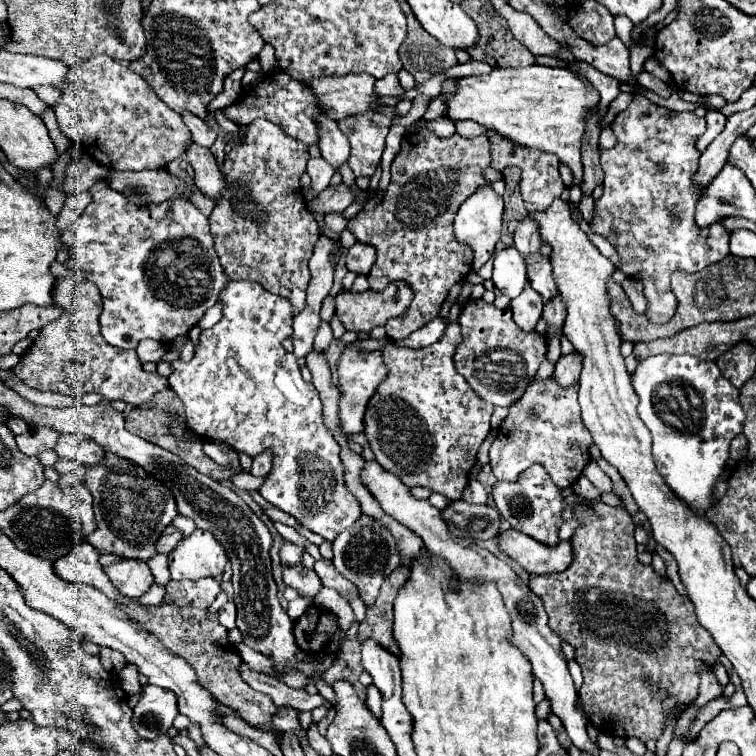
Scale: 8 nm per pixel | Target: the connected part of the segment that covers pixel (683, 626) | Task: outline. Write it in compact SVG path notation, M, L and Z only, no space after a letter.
M592 501L592 507L574 505L574 517L578 517L580 527L572 537L572 565L564 573L532 575L528 587L542 599L550 617L548 625L576 651L576 661L584 675L578 703L588 721L600 733L612 737L658 739L668 711L662 709L662 701L654 699L654 693L666 689L670 697L678 699L678 707L694 701L698 697L700 673L710 669L710 663L716 663L722 653L716 649L712 637L708 637L708 631L696 621L692 601L678 595L670 579L662 579L650 565L642 565L636 559L634 525L626 509Z

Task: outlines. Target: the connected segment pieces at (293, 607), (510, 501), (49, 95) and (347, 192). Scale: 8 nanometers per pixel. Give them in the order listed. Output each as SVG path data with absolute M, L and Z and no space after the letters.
M298 597L298 599L294 599L294 601L288 603L286 613L290 615L290 619L298 619L300 613L304 613L310 605L312 605L312 597Z
M532 465L532 469L526 469L514 483L498 481L492 487L492 499L496 503L496 509L512 525L512 529L522 531L544 545L560 543L558 529L564 523L564 517L562 517L564 497L562 497L562 489L558 489L554 481L550 481L542 465Z
M40 85L40 87L34 87L34 93L46 101L48 105L54 105L56 99L60 99L60 91L56 87L50 87L50 85Z
M328 185L318 197L316 197L316 201L312 201L312 203L308 203L312 209L316 209L316 211L322 211L322 213L332 213L332 211L338 211L338 213L342 213L352 201L354 201L354 197L356 197L356 193L348 187L348 185L336 185L336 187L332 187L332 185Z

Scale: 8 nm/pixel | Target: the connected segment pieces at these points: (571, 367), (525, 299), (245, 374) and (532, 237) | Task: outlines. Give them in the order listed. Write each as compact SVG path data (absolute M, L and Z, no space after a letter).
M572 351L558 359L552 379L558 381L560 385L574 385L574 383L578 383L580 369L582 369L582 357L578 351Z
M530 285L524 287L522 295L510 301L510 309L514 313L514 323L524 331L524 333L532 333L536 329L536 323L542 317L542 297L540 293L536 293Z
M230 281L220 293L220 301L224 303L224 317L212 329L200 333L194 357L188 363L182 359L170 361L172 373L168 383L184 403L186 425L196 435L226 443L236 453L256 457L270 451L272 469L258 493L280 511L292 515L302 527L332 541L338 533L348 529L362 511L356 497L346 489L344 467L340 465L340 445L336 445L332 431L322 421L320 395L311 382L302 379L296 357L282 347L282 339L292 335L292 305L288 299L274 295L252 281Z
M530 215L522 217L516 225L516 231L512 235L514 247L526 257L532 251L540 249L540 233L536 233L536 221L532 221Z

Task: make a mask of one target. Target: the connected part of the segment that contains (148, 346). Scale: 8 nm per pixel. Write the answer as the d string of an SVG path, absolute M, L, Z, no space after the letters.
M144 339L144 341L140 341L140 345L136 347L136 353L138 353L138 357L140 357L142 363L146 363L146 361L154 361L154 363L162 361L162 355L164 355L166 351L168 351L166 345L162 345L162 343L158 343L158 341L152 341L152 339Z

